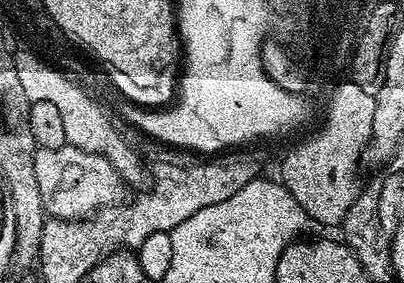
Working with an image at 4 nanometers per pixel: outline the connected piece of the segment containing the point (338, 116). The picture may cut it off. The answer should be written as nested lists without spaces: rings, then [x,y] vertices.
[[[344,86],[340,89],[332,103],[324,133],[297,141],[280,166],[279,181],[292,193],[294,200],[306,208],[313,223],[339,227],[346,212],[350,212],[350,204],[354,204],[358,193],[356,165],[361,165],[374,128],[376,95],[367,92],[365,87]]]

